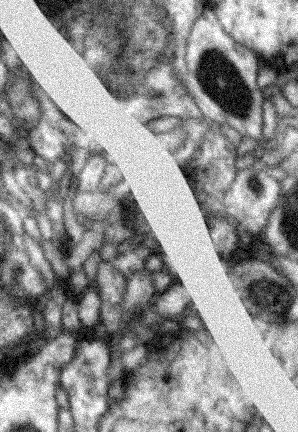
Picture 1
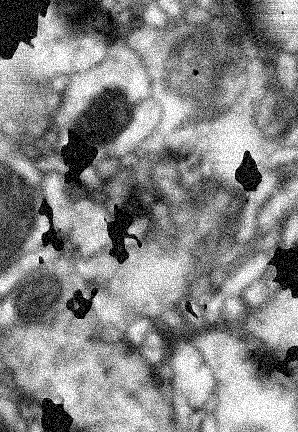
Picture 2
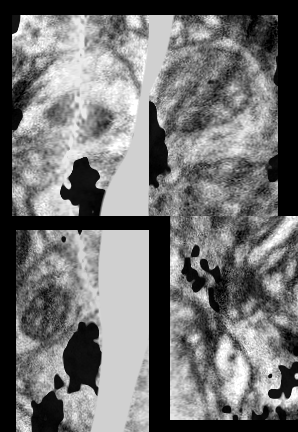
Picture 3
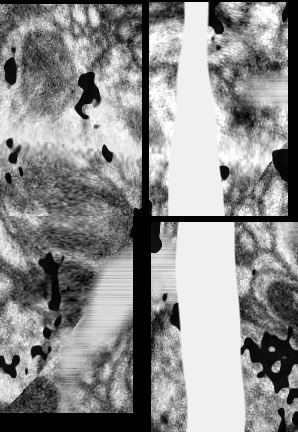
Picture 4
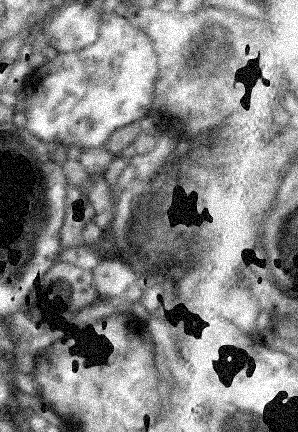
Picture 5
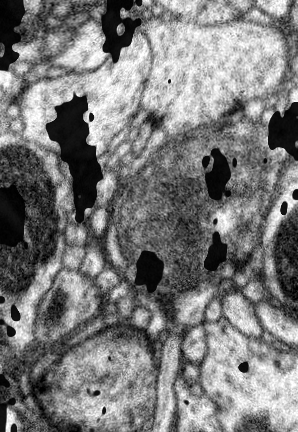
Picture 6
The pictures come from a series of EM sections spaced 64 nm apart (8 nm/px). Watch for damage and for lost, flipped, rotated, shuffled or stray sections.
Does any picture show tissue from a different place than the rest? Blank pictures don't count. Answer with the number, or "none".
none

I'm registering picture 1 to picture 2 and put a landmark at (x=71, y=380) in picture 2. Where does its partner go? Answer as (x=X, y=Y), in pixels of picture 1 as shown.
(x=208, y=409)

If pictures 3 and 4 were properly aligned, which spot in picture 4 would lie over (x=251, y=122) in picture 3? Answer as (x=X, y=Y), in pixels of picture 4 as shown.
(x=4, y=100)

